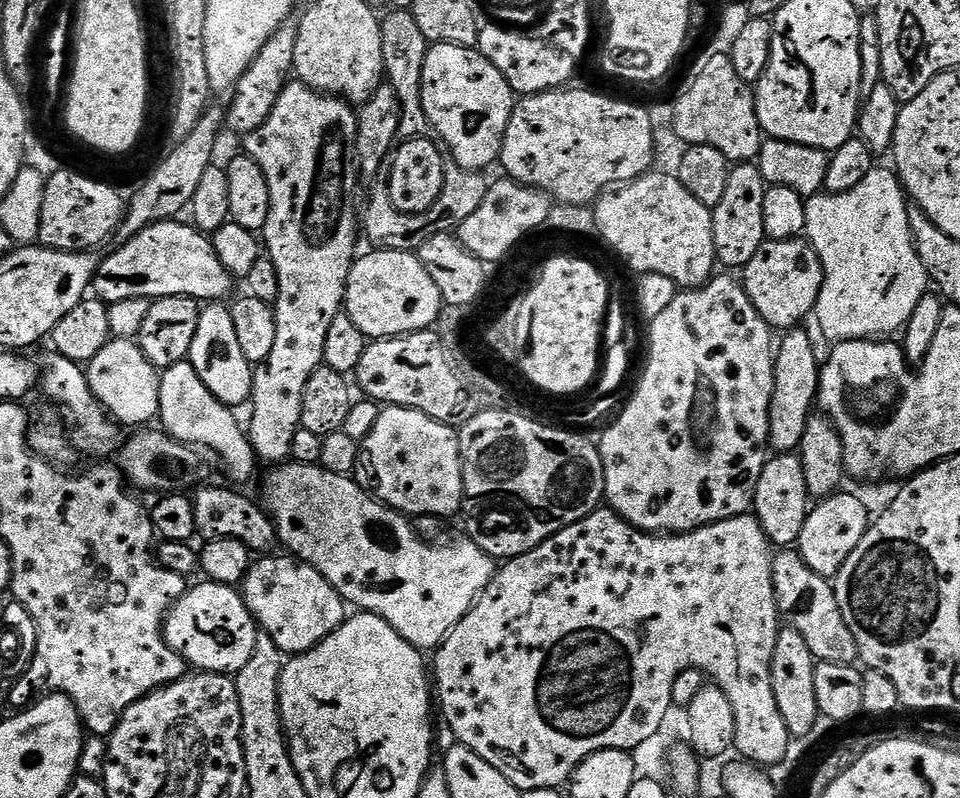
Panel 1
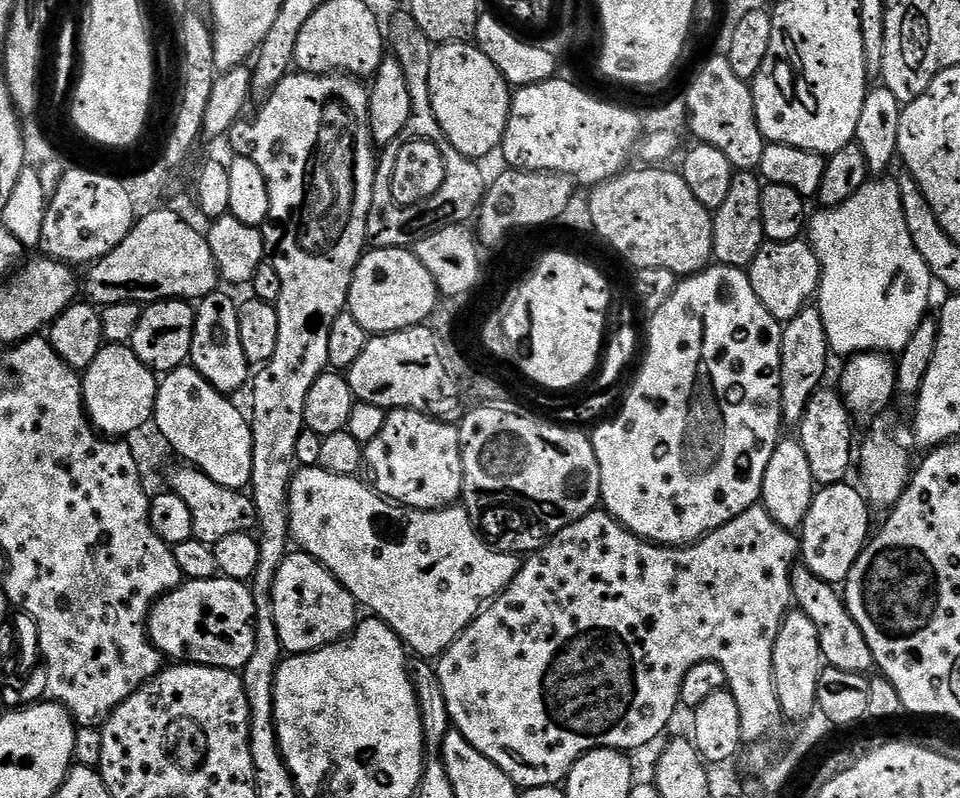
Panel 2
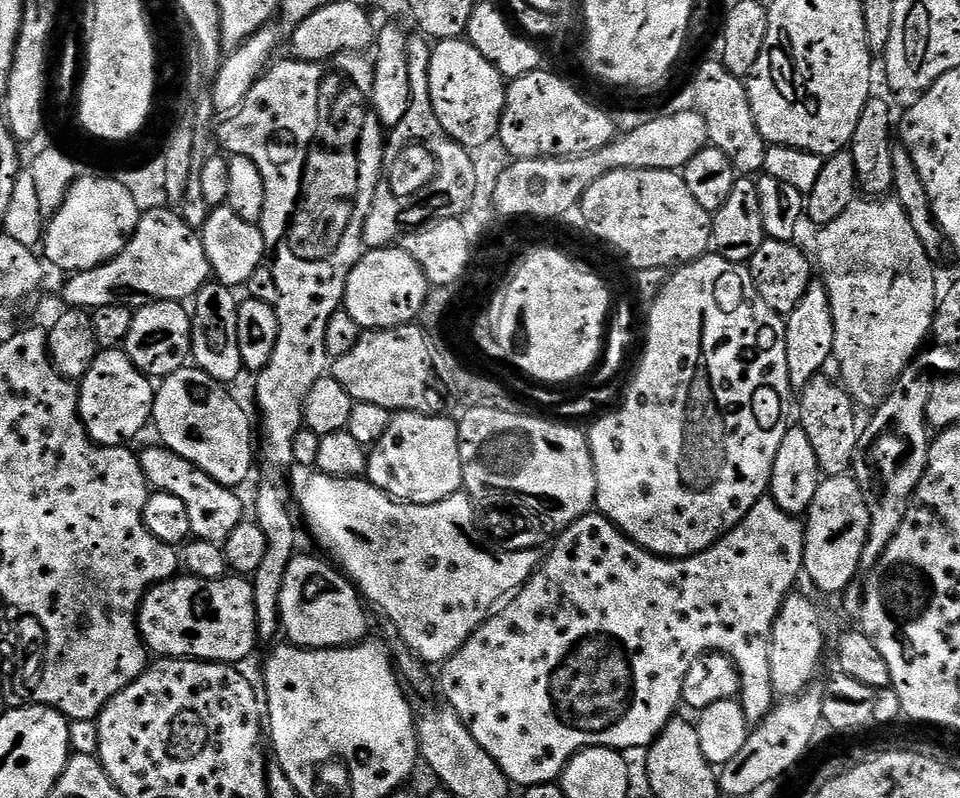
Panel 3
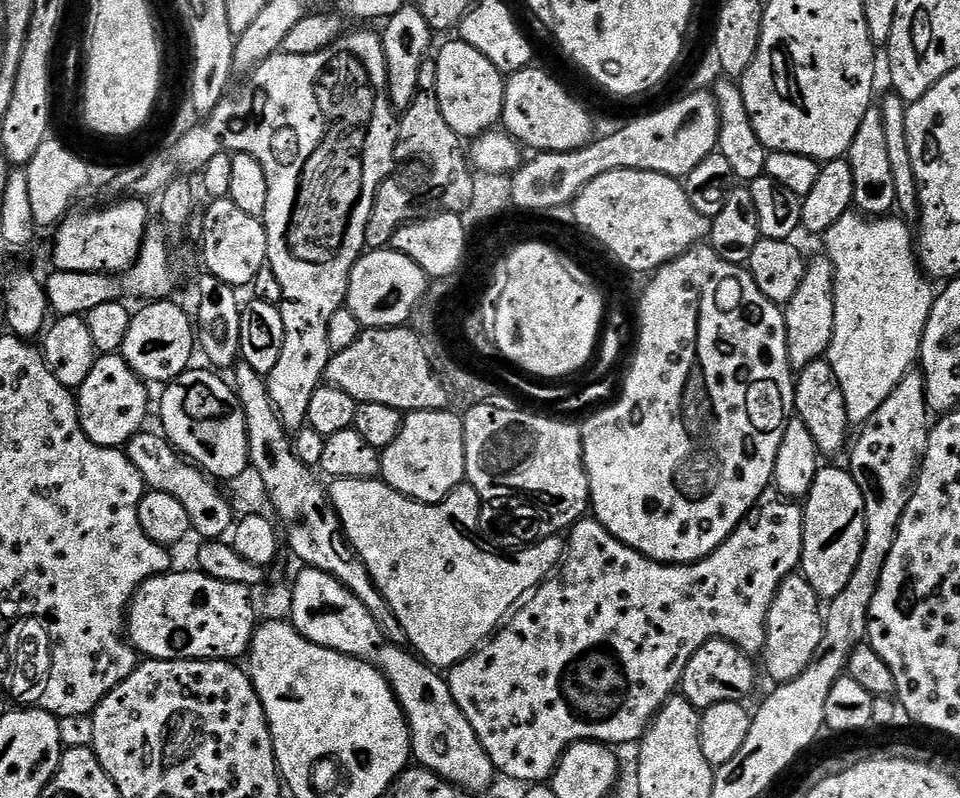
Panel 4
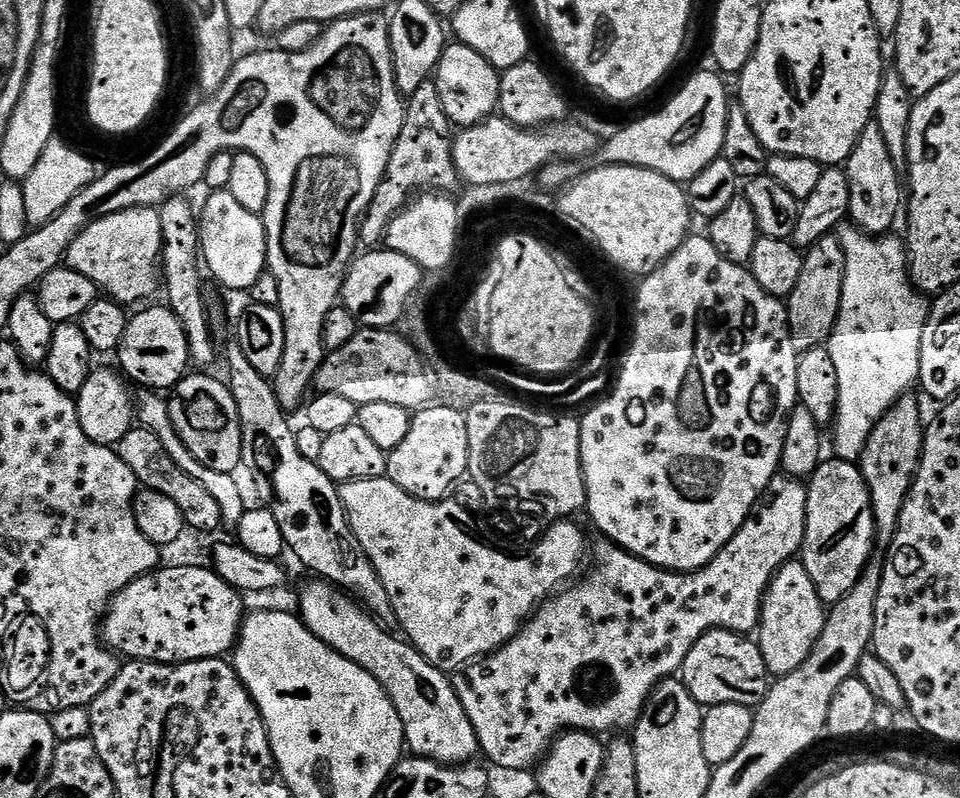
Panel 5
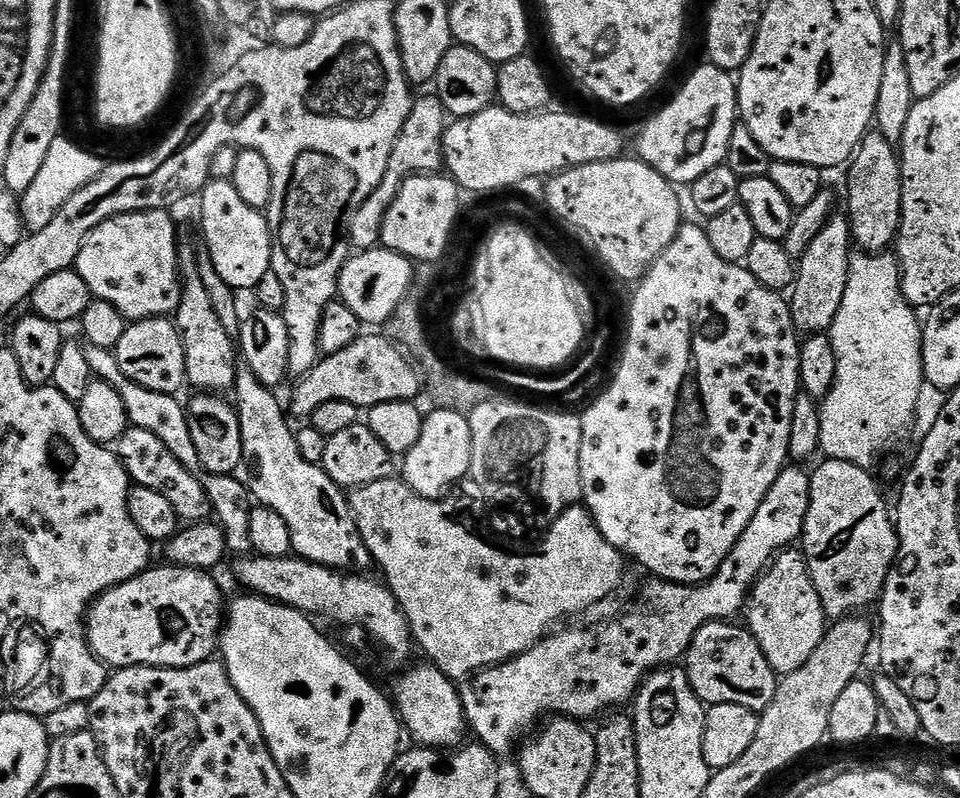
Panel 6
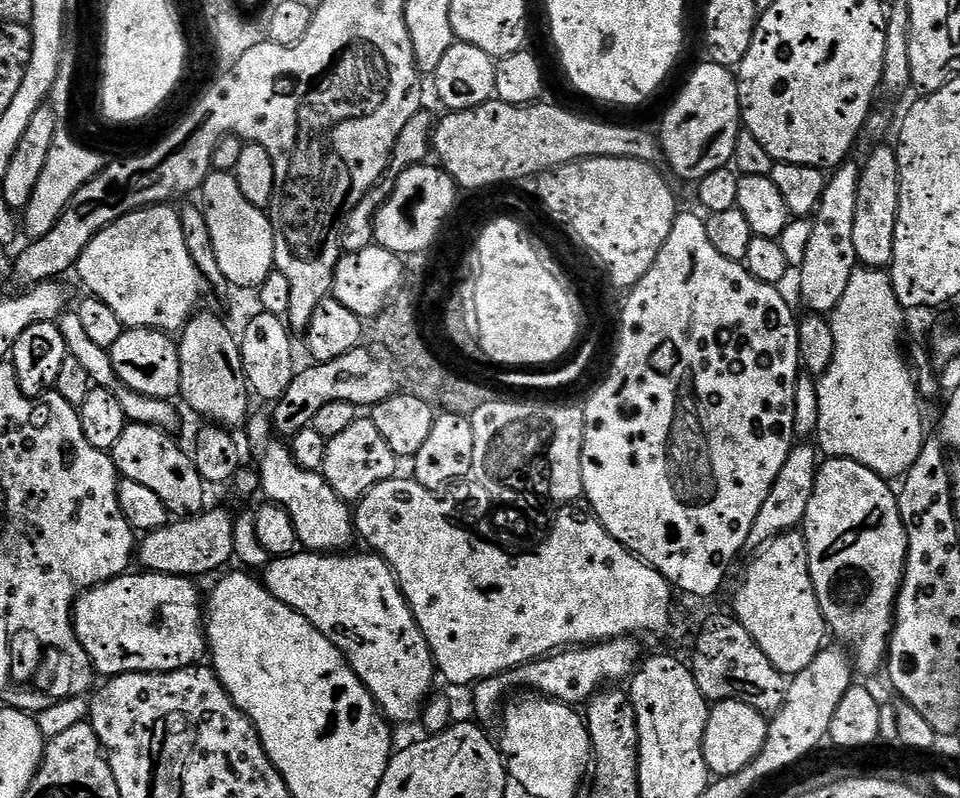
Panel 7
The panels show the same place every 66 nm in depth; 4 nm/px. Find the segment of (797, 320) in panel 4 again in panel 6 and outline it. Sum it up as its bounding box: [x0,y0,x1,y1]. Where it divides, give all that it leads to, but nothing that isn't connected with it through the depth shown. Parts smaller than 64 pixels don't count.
[790,215,854,334]

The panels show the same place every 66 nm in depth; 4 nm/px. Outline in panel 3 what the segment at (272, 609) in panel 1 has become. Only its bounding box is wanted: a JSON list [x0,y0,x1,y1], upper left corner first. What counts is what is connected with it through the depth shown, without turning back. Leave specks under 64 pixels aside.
[280,554,369,648]

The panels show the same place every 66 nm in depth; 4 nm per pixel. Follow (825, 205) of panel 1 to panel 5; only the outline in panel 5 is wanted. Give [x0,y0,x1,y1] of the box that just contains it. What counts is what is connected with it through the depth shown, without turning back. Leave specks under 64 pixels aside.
[826,226,930,462]

